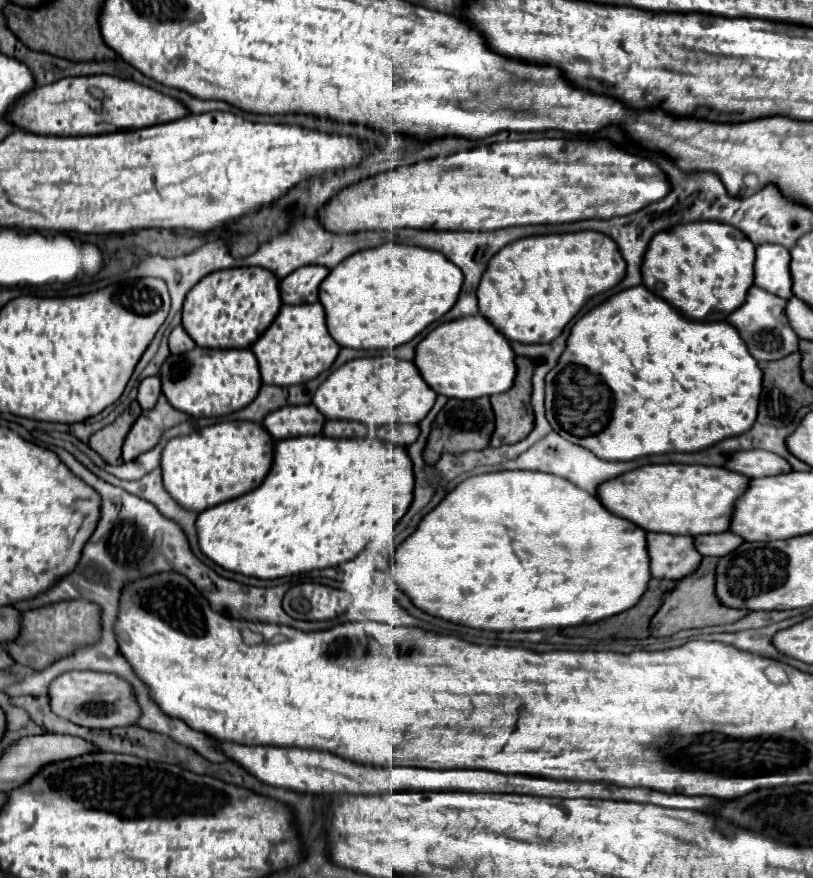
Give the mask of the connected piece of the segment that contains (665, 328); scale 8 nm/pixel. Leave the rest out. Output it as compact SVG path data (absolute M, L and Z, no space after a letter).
M638 285L612 295L608 301L594 307L574 323L566 343L566 351L562 353L558 365L546 375L546 419L560 437L592 451L596 457L604 461L632 461L644 455L660 455L660 453L674 453L674 451L694 453L694 451L708 449L726 437L734 437L748 431L756 421L760 391L762 391L762 371L758 367L758 361L748 353L742 337L736 333L736 329L730 323L726 321L704 323L704 321L686 319L664 299L650 293L644 285Z

